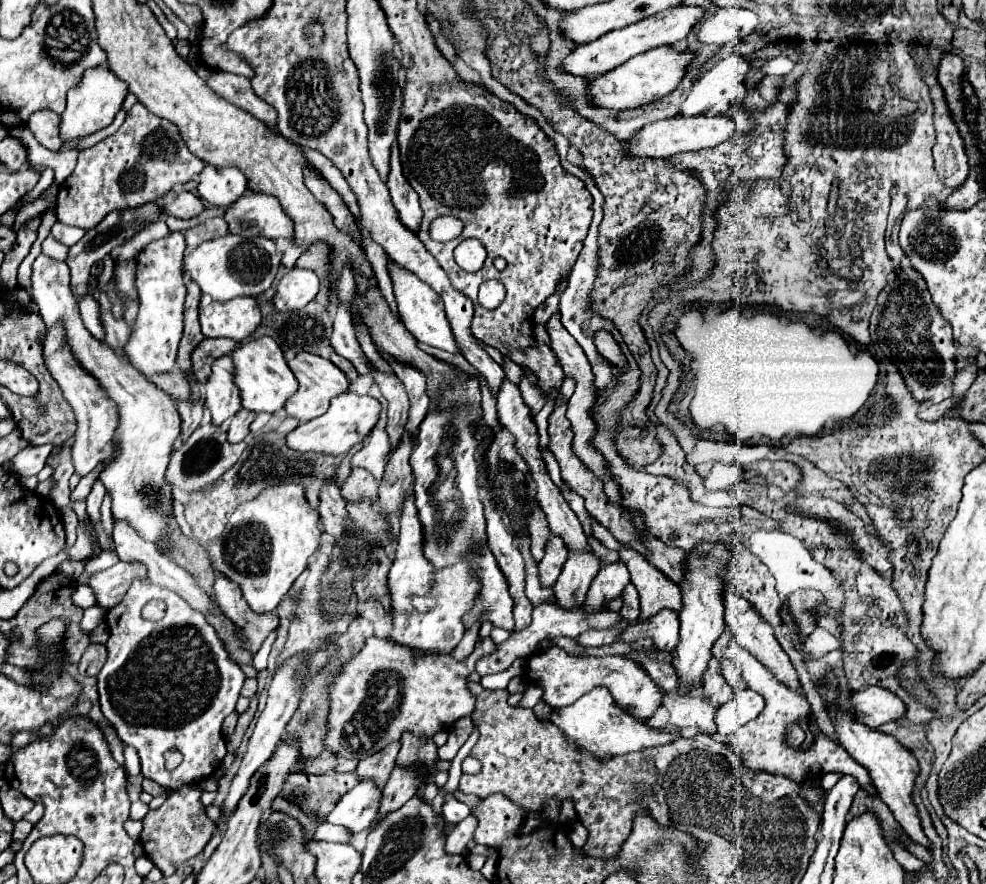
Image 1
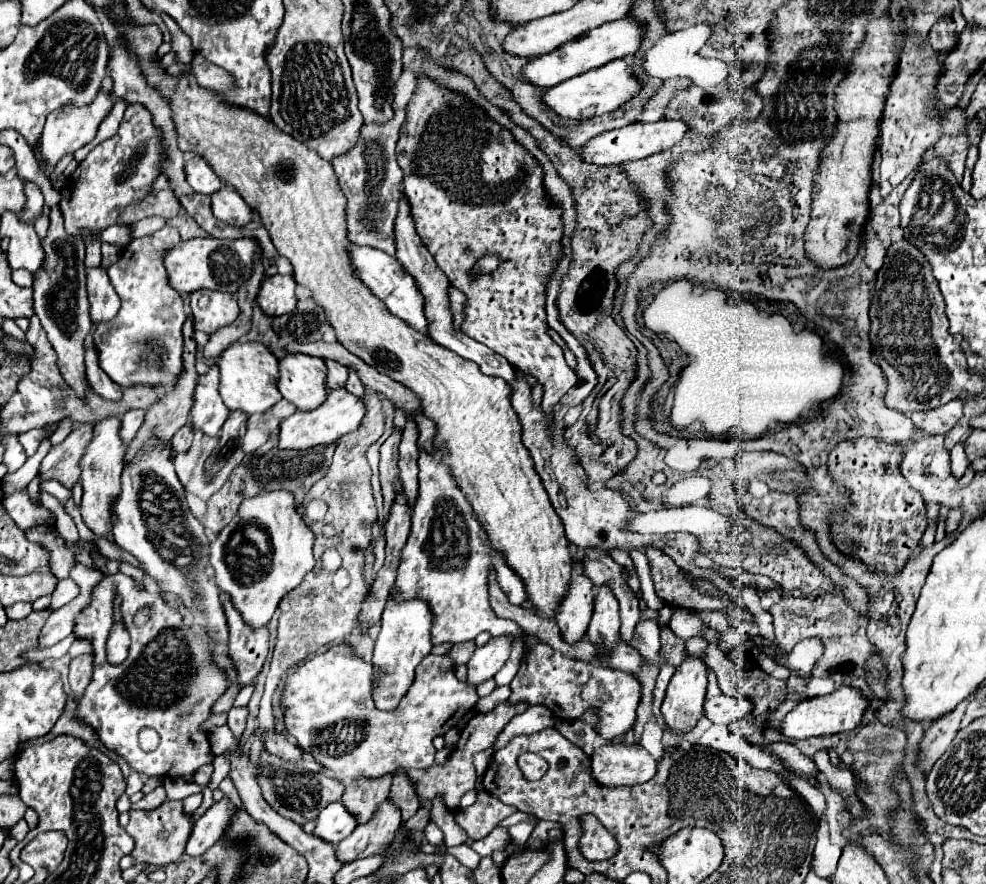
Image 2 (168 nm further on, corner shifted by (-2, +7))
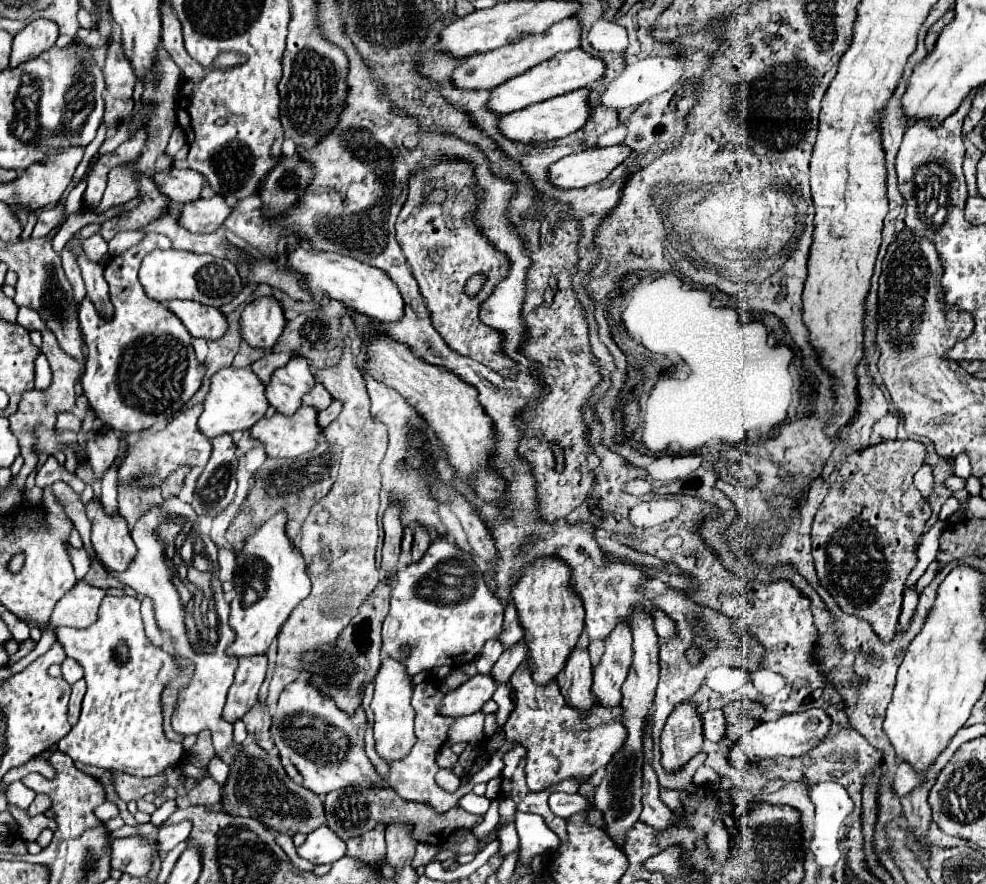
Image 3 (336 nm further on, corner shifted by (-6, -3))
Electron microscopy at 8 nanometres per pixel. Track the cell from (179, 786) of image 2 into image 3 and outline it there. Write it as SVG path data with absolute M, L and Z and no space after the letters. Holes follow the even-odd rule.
M167 799L153 815L151 815L151 821L153 821L153 825L161 825L171 813L175 813L177 811L177 803L173 801L173 799Z

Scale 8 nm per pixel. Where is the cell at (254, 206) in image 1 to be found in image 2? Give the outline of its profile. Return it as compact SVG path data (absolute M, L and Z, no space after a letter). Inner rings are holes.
M223 187L221 191L215 191L211 195L211 205L213 205L213 215L219 221L235 227L243 227L253 217L253 209L231 187Z

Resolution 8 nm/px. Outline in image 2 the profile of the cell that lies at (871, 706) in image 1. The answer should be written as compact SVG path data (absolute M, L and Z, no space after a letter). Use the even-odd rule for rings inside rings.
M841 687L829 695L823 697L811 697L801 701L797 707L793 707L783 721L777 725L777 731L785 735L787 739L809 739L809 737L825 737L825 735L835 735L835 733L845 733L855 729L861 723L861 717L865 713L867 701L863 695L853 689L853 687Z

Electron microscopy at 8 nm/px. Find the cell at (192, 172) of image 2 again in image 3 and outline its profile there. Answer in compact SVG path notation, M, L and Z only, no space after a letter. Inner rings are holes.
M173 167L159 171L153 179L159 183L161 191L179 205L201 199L201 189L205 185L205 177L189 167Z

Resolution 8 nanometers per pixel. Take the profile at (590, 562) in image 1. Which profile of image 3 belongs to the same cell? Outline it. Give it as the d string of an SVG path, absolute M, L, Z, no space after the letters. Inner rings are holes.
M573 647L563 671L557 675L557 681L561 681L561 691L565 693L565 699L569 705L577 707L589 707L593 705L591 695L591 657L587 647Z

